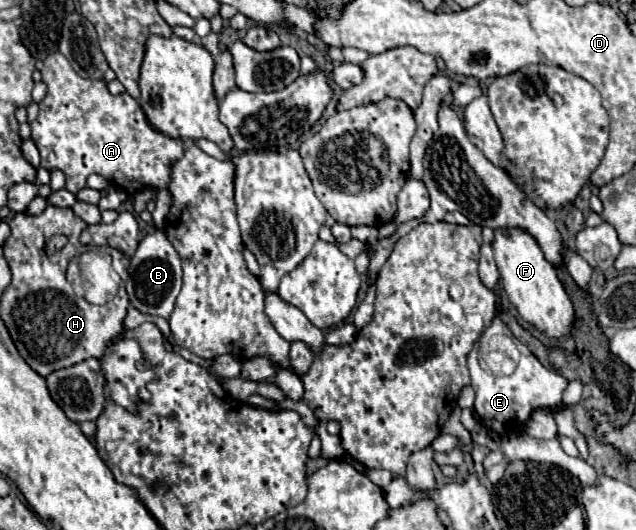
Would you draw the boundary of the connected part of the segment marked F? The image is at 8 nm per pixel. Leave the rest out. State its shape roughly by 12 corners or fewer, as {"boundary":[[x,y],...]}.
{"boundary":[[527,230],[491,246],[511,304],[549,338],[565,338],[573,304]]}

